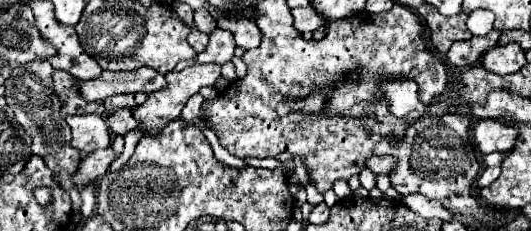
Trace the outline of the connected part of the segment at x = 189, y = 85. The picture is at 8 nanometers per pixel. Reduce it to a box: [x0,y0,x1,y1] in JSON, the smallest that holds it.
[131,63,221,137]

